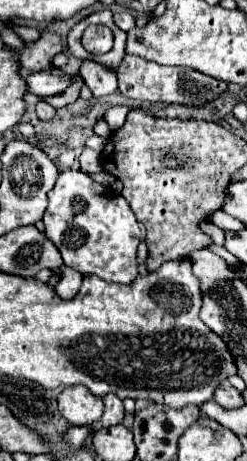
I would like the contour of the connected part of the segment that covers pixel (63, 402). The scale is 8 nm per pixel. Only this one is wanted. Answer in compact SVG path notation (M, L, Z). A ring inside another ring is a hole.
M73 385L57 395L59 411L69 425L91 425L103 415L103 401L87 387Z

